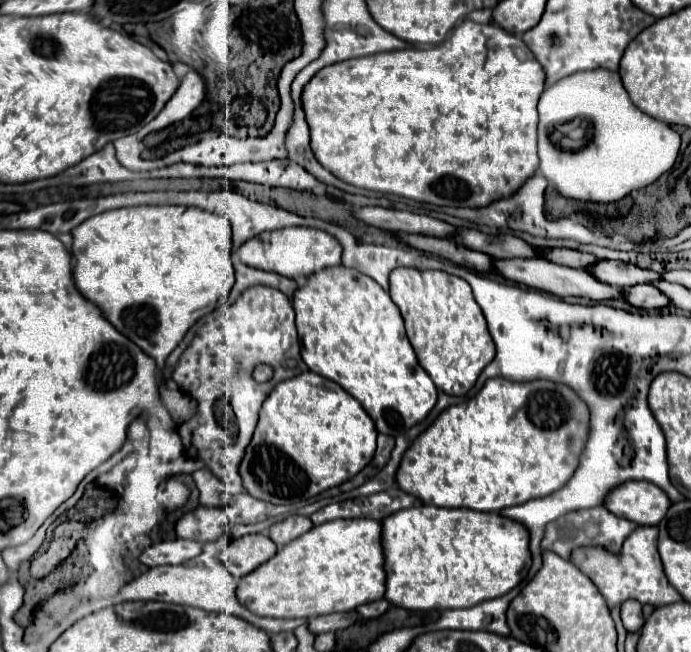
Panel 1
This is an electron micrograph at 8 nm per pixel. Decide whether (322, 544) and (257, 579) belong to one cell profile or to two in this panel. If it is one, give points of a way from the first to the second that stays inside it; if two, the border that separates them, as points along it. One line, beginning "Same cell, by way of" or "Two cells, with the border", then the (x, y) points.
Same cell, by way of (305, 542)

